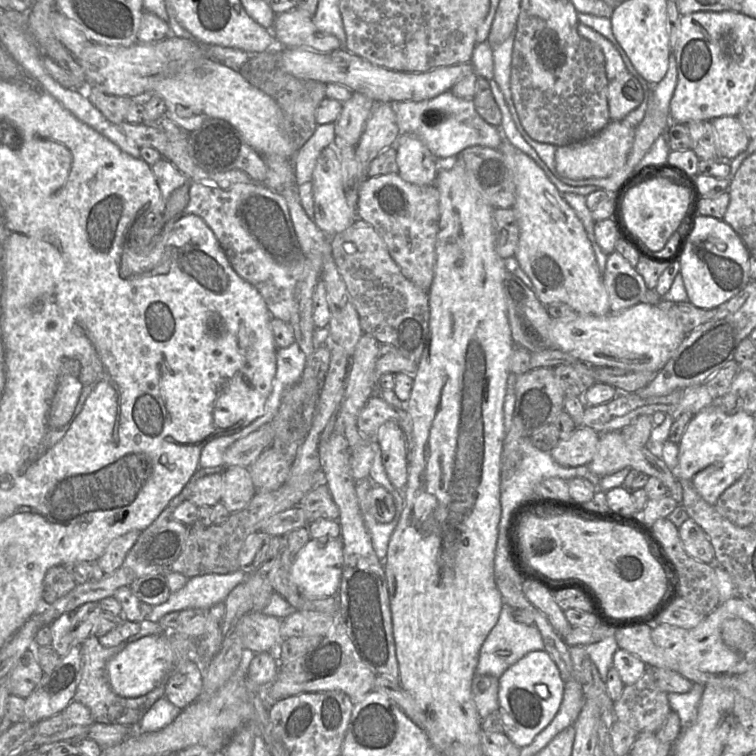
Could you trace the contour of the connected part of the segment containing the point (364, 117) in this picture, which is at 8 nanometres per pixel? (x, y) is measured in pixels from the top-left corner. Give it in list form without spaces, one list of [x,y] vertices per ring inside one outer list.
[[[353,92],[351,98],[342,104],[341,113],[334,123],[336,136],[355,147],[364,131],[373,104],[363,94]]]

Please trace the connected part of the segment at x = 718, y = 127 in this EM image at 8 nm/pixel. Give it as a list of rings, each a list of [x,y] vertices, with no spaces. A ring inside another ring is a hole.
[[[722,116],[712,121],[718,159],[731,161],[745,151],[750,138],[737,116]]]

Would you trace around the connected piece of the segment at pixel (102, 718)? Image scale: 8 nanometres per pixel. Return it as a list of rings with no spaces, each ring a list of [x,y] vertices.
[[[142,619],[140,630],[137,634],[113,647],[104,647],[99,643],[97,636],[90,636],[81,644],[81,679],[77,686],[73,700],[86,706],[95,722],[102,724],[121,724],[126,726],[136,725],[149,711],[156,701],[164,698],[167,678],[148,694],[137,698],[124,698],[113,692],[106,677],[106,664],[117,653],[122,651],[129,644],[145,636],[163,634],[158,623]]]

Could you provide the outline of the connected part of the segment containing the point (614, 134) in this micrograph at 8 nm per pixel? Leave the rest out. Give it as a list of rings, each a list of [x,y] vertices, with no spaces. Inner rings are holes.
[[[611,120],[596,136],[583,142],[559,146],[555,152],[555,171],[561,178],[584,180],[604,178],[621,169],[632,150],[636,127]]]

